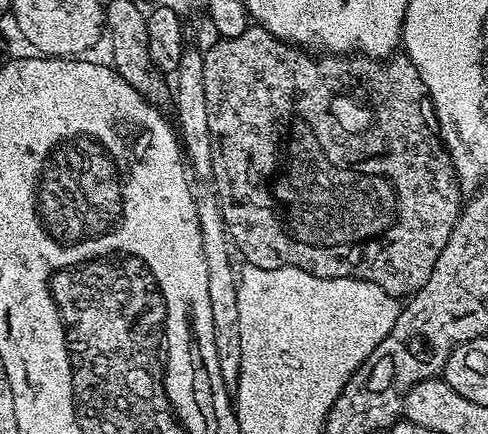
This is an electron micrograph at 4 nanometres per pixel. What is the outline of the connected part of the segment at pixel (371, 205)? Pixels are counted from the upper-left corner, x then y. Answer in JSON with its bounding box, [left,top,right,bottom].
[202,26,462,297]

